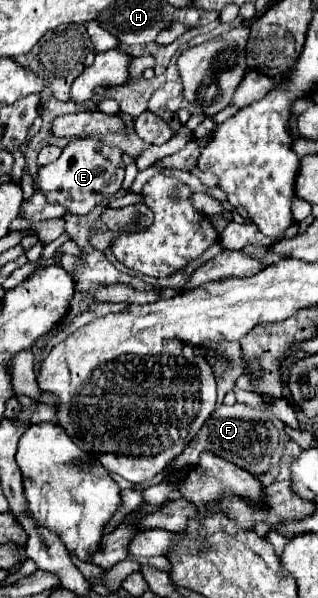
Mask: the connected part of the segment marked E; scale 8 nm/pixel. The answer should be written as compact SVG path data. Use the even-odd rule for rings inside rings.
M98 136L70 140L62 148L62 156L52 164L42 166L38 172L38 188L46 194L48 202L52 204L60 202L72 214L88 214L100 202L106 204L108 200L112 200L120 190L122 180L124 180L122 150L112 144L104 144Z

